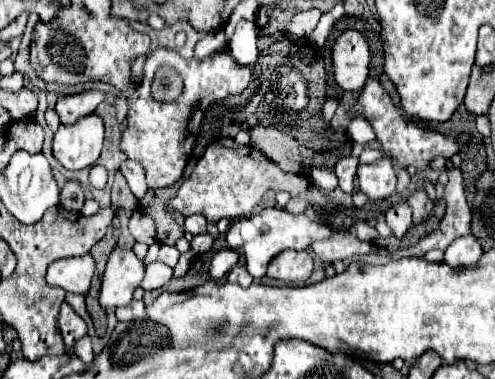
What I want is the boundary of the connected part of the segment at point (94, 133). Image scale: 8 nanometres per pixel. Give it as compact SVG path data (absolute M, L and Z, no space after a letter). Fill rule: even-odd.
M96 114L82 118L72 126L60 126L54 134L54 158L66 170L90 168L102 150L104 124Z

